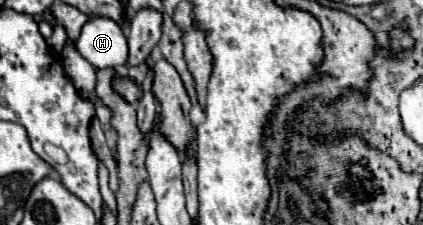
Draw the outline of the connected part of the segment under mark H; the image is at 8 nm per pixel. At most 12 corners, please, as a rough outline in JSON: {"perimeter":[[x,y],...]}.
{"perimeter":[[94,17],[66,43],[96,69],[128,59],[120,25]]}

